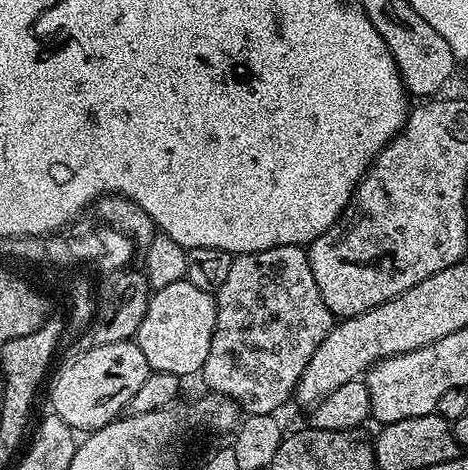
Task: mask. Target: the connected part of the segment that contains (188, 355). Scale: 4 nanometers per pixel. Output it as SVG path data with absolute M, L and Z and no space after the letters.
M182 280L152 291L135 341L143 356L147 356L150 371L197 376L207 360L207 352L211 352L211 336L216 327L216 297Z

